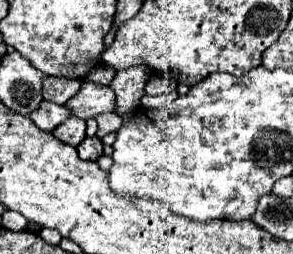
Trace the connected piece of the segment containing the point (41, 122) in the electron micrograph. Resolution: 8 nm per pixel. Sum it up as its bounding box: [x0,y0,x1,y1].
[32,101,70,131]

